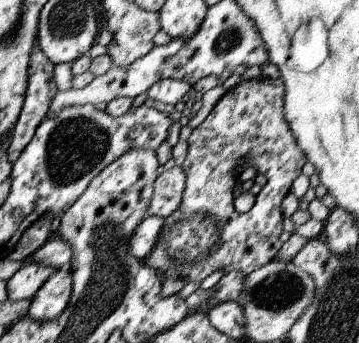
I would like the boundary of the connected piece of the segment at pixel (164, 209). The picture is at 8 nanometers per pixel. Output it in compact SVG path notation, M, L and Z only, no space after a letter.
M175 166L157 176L154 183L153 199L149 203L147 216L169 217L181 205L186 186L186 173L182 166Z

